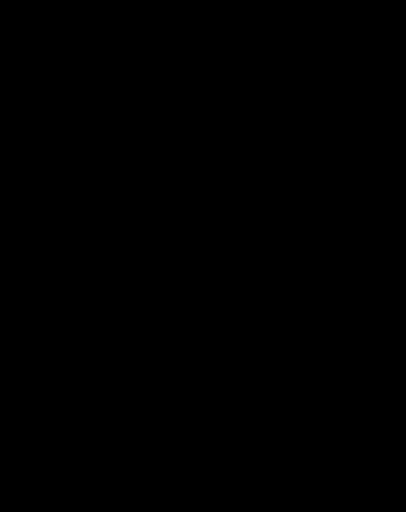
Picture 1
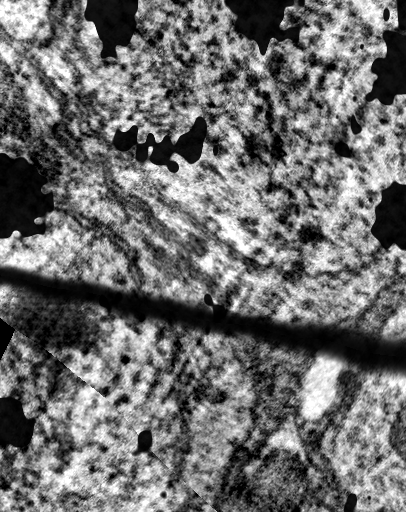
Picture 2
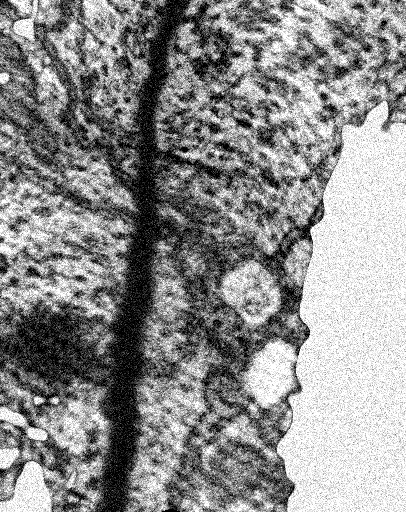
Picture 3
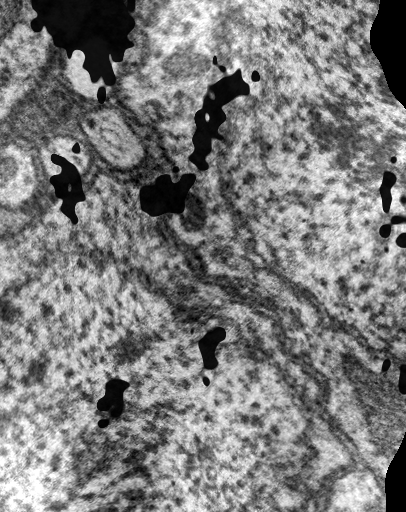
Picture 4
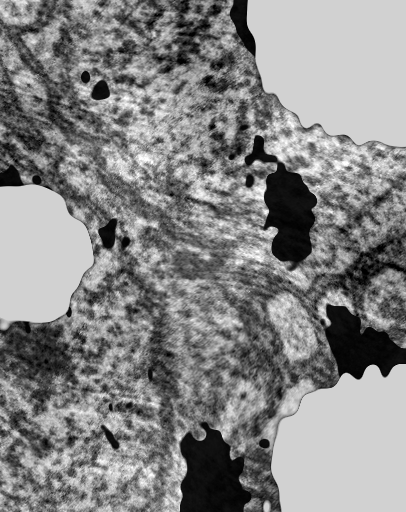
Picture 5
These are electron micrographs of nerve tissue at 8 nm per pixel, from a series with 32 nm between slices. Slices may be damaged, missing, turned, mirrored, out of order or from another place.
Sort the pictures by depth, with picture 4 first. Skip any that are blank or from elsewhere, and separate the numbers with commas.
4, 5, 3, 2

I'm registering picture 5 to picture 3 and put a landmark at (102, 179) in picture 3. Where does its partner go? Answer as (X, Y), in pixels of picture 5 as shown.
(88, 175)

